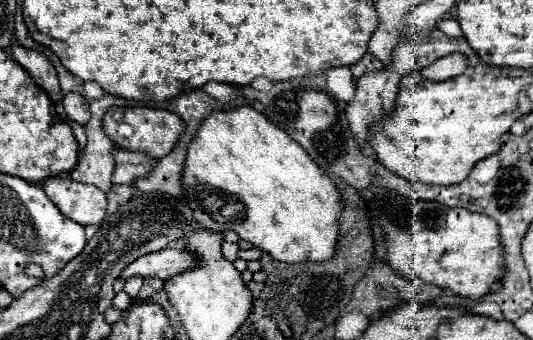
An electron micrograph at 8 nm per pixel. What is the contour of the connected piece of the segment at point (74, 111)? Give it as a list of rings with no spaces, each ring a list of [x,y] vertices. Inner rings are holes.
[[[65,93],[63,105],[65,105],[65,113],[71,121],[77,121],[81,125],[85,125],[89,121],[89,117],[91,117],[89,105],[87,105],[87,99],[81,93]]]

